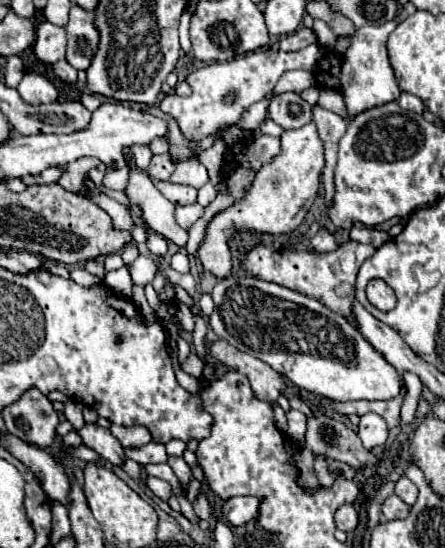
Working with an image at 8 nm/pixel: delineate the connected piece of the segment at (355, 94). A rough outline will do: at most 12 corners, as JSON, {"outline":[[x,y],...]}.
{"outline":[[399,19],[365,25],[343,53],[351,119],[399,99],[387,37]]}

